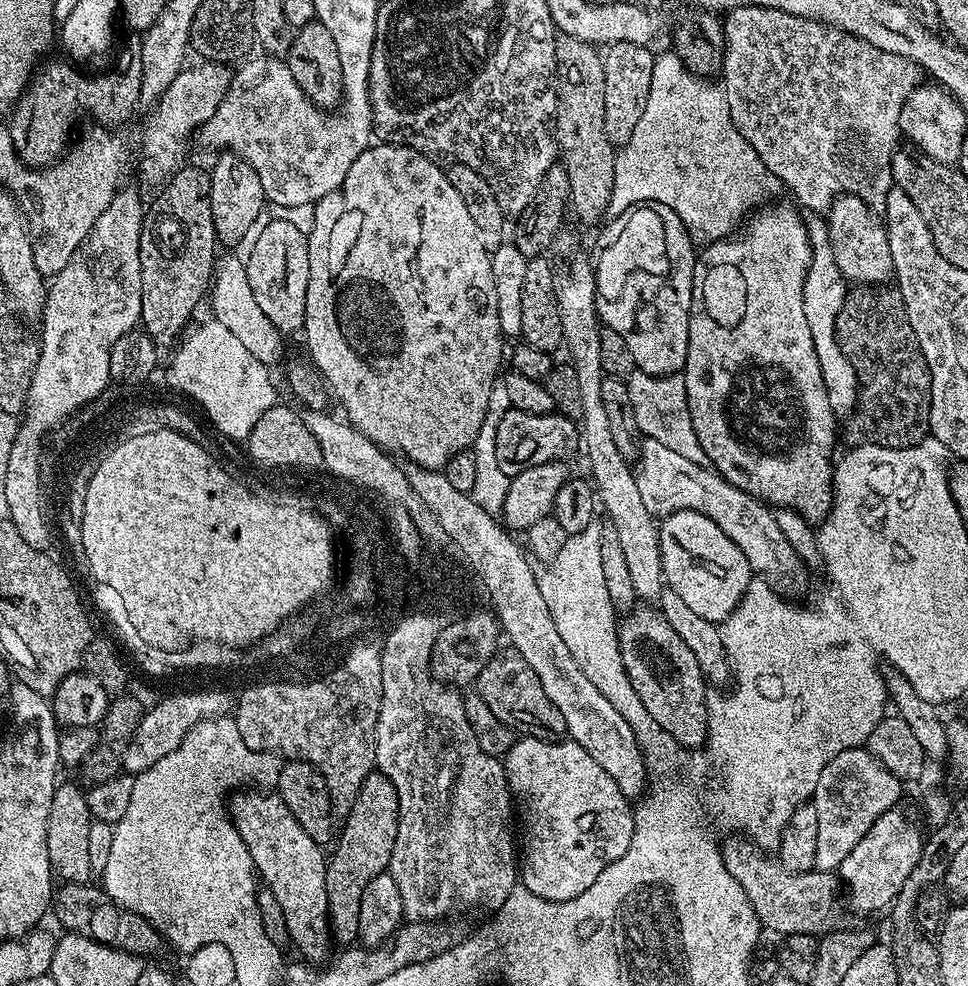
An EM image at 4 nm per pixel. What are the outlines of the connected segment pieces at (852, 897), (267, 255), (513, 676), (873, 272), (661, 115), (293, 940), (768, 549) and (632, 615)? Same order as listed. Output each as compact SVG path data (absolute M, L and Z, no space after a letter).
M894 807L882 814L866 830L866 834L838 869L843 887L848 887L848 900L856 912L880 912L887 909L902 890L903 883L909 877L914 866L923 854L925 837L916 829L916 824L908 820L899 807Z
M283 218L272 220L262 228L255 233L256 241L254 236L252 249L246 255L254 302L262 306L262 314L266 314L270 322L274 322L281 334L299 333L304 327L306 286L310 278L310 254L305 229L300 229L303 227L299 223Z
M511 646L501 647L489 658L486 666L482 666L482 670L474 681L474 692L475 695L482 698L482 702L486 702L486 706L490 706L490 710L494 714L494 718L498 718L498 722L509 726L515 725L517 729L520 727L521 733L536 736L539 740L560 740L566 733L566 721L562 718L562 714L558 714L558 706L554 706L554 702L550 702L550 698L546 698L546 690L542 690L542 682L538 678L538 674L534 674L534 670L530 670L530 666L524 661L522 654L518 654Z
M840 194L828 208L826 231L836 268L848 282L859 282L861 285L875 285L886 274L892 272L892 255L888 241L888 229L881 217L868 209L863 195Z
M668 50L656 56L646 110L642 110L642 118L638 118L638 126L634 126L628 143L616 154L610 204L617 213L641 202L668 204L687 228L696 230L703 224L724 224L731 218L732 211L740 204L740 176L744 176L748 184L763 182L766 172L763 161L730 118L723 87L712 83L716 82L692 72L675 51Z
M237 791L227 801L226 811L242 842L246 842L250 850L250 858L263 887L272 892L282 906L291 947L296 947L304 955L301 957L305 961L327 961L333 951L334 941L328 930L325 892L328 865L325 849L316 844L314 838L310 838L310 834L302 830L302 826L298 826L298 818L294 818L294 814L286 810L282 798L271 791Z
M641 439L635 460L634 473L639 497L653 518L663 518L678 510L706 514L706 518L710 518L718 530L722 530L722 534L726 534L726 538L730 538L730 542L734 542L734 546L746 554L746 562L752 567L753 573L765 580L778 595L796 598L792 596L800 596L807 590L809 569L794 546L790 546L786 540L786 534L778 530L776 517L763 500L756 500L738 490L729 480L705 465L690 462L675 450L666 450L666 446L657 440Z
M636 606L625 616L628 617L619 621L616 637L622 654L622 666L630 678L630 686L634 686L638 698L642 698L650 718L654 718L656 725L663 732L668 733L669 737L674 738L675 743L677 740L684 748L699 749L703 745L706 739L705 733L708 731L707 699L710 692L709 689L704 689L706 681L700 674L700 667L694 654L686 646L686 642L682 642L682 638L678 638L678 634L674 634L674 630L670 630L670 622L666 622L663 612L655 607Z

